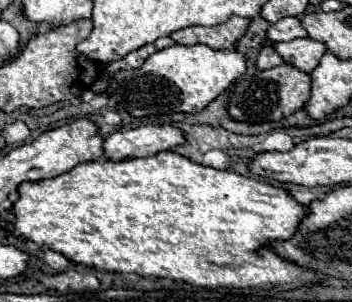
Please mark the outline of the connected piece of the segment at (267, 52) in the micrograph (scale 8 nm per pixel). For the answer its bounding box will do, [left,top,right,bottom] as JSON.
[256,45,282,71]

